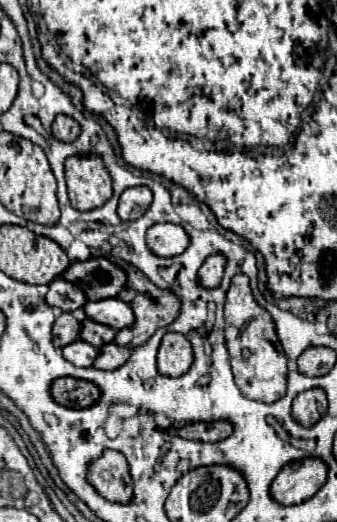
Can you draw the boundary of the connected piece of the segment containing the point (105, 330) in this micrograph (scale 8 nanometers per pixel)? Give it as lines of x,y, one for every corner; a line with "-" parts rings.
83,320
83,330
81,330
81,340
89,342
91,346
99,348
99,346
105,346
109,342
115,340
115,330
105,326
105,324
99,324
99,322
93,322
93,320

